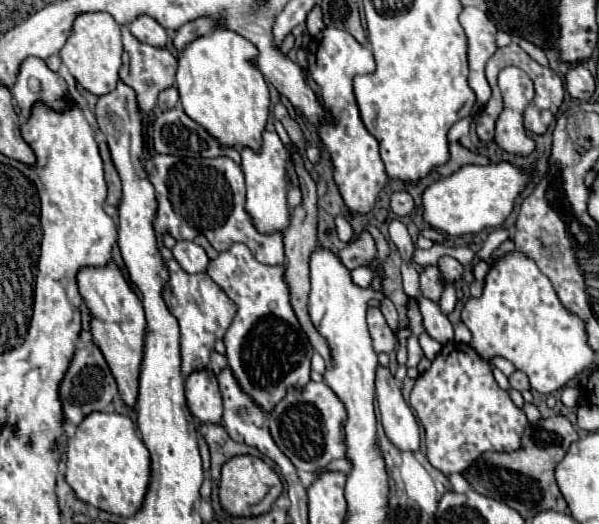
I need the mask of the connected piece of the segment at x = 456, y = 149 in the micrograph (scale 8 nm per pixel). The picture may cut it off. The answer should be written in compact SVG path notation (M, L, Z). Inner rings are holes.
M451 143L449 145L449 161L445 165L439 167L439 173L443 177L455 173L457 169L461 169L463 165L487 165L489 159L485 159L483 155L477 155L477 153L471 153L469 149L465 149L461 143Z

